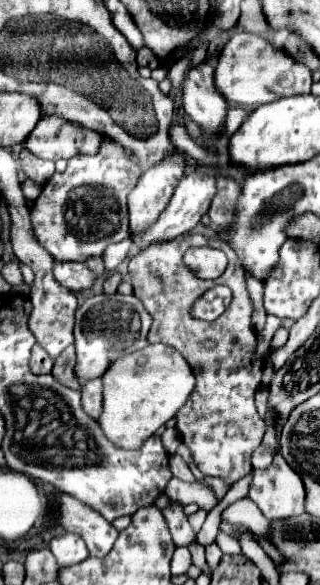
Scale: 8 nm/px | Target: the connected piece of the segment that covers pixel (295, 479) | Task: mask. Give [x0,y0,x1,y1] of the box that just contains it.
[250,454,304,520]

